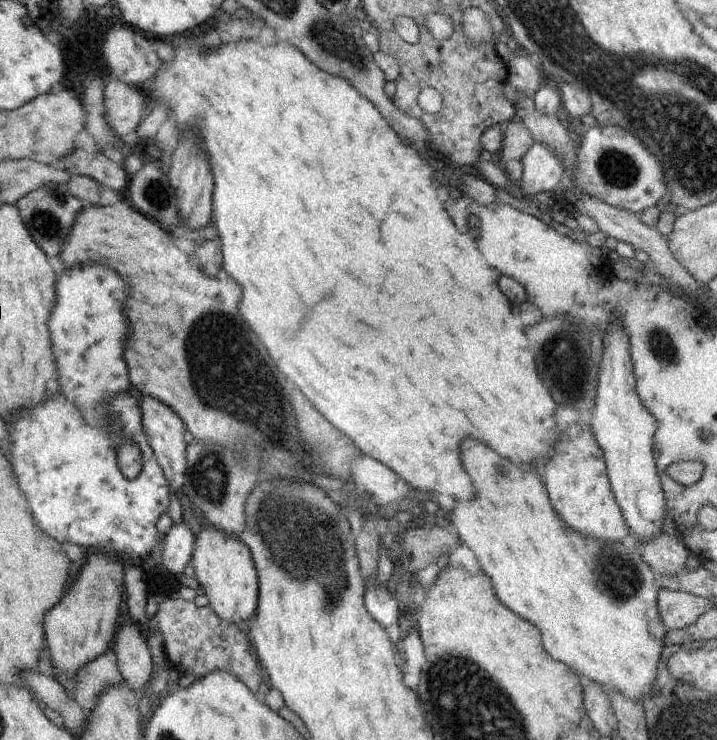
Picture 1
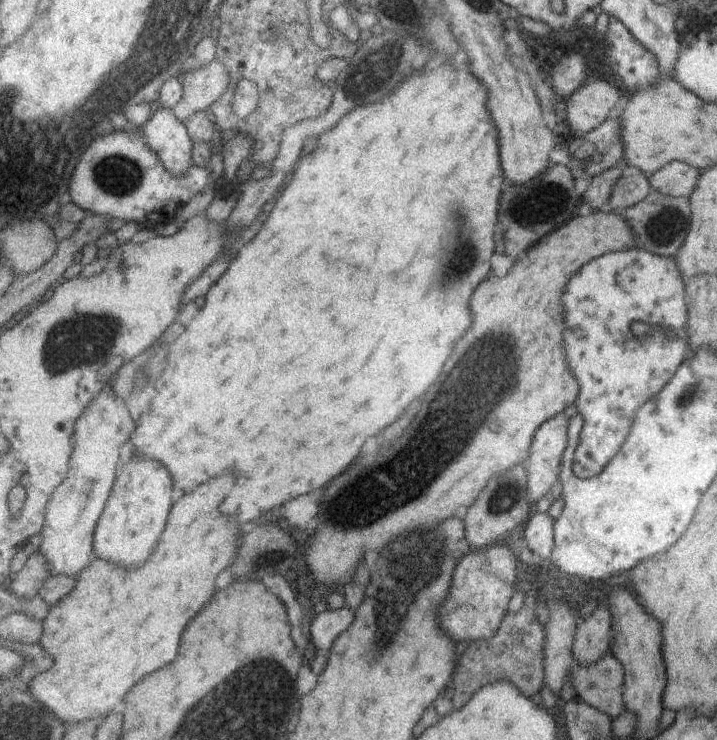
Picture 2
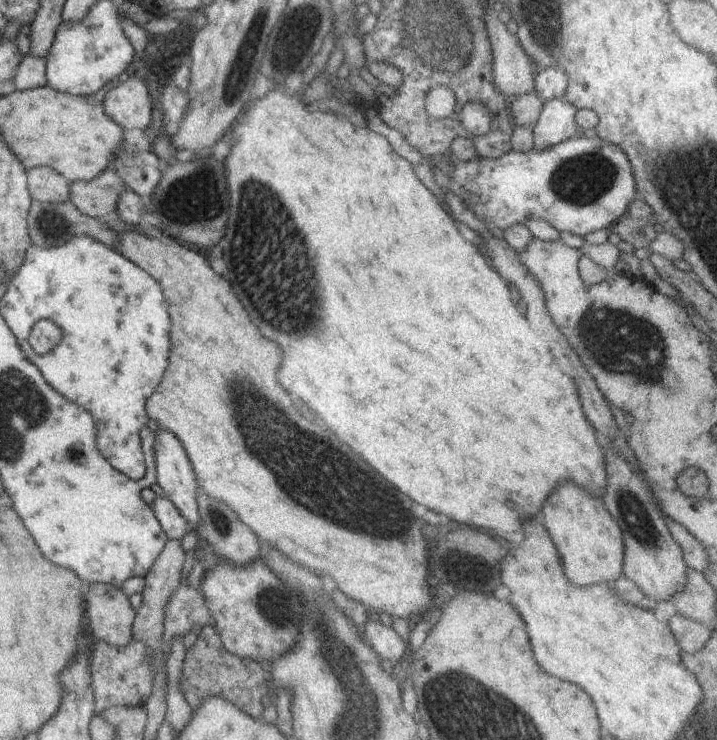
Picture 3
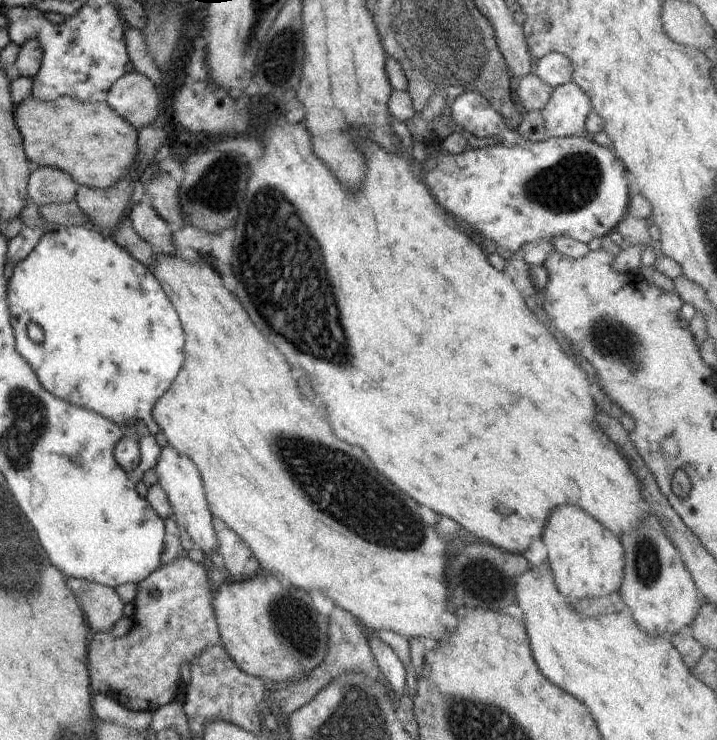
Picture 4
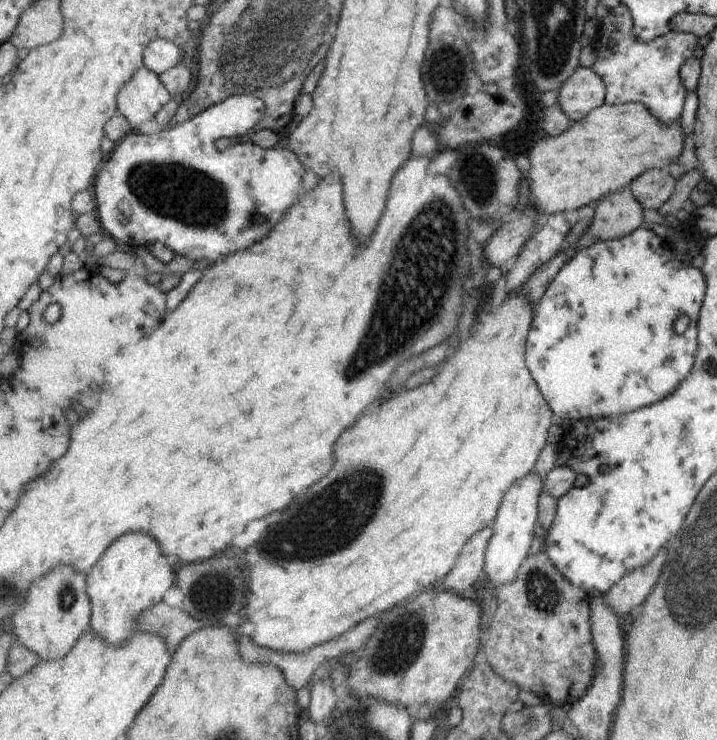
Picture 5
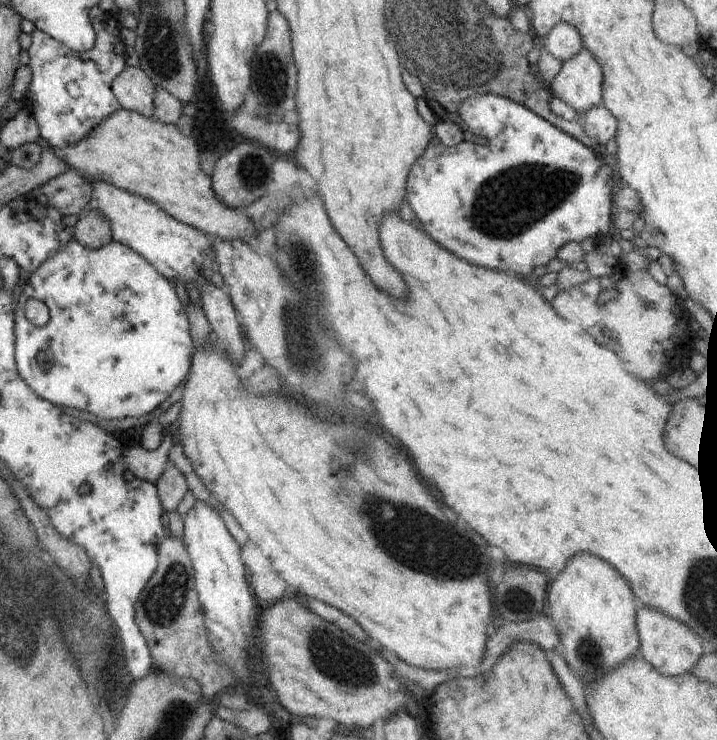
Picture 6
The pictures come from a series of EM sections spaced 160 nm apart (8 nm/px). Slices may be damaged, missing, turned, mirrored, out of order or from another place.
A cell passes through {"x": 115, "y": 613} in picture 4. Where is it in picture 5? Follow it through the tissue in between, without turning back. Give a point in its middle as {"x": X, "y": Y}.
{"x": 629, "y": 591}

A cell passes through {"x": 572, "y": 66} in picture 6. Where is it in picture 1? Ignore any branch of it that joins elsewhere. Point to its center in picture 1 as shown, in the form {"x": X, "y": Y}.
{"x": 543, "y": 171}

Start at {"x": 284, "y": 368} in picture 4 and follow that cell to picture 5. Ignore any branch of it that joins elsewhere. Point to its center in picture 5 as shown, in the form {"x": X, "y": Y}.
{"x": 408, "y": 486}

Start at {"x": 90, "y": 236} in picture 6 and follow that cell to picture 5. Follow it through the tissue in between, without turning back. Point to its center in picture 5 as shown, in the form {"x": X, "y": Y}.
{"x": 619, "y": 213}

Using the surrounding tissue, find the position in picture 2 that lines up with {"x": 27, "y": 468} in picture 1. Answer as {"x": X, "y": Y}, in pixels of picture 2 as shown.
{"x": 689, "y": 468}

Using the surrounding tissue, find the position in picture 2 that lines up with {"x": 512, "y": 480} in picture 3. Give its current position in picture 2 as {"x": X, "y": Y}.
{"x": 204, "y": 480}

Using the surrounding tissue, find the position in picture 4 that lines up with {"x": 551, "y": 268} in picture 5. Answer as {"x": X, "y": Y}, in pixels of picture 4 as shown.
{"x": 165, "y": 268}

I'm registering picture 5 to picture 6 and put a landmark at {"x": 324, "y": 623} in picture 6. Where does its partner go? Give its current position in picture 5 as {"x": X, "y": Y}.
{"x": 392, "y": 623}

